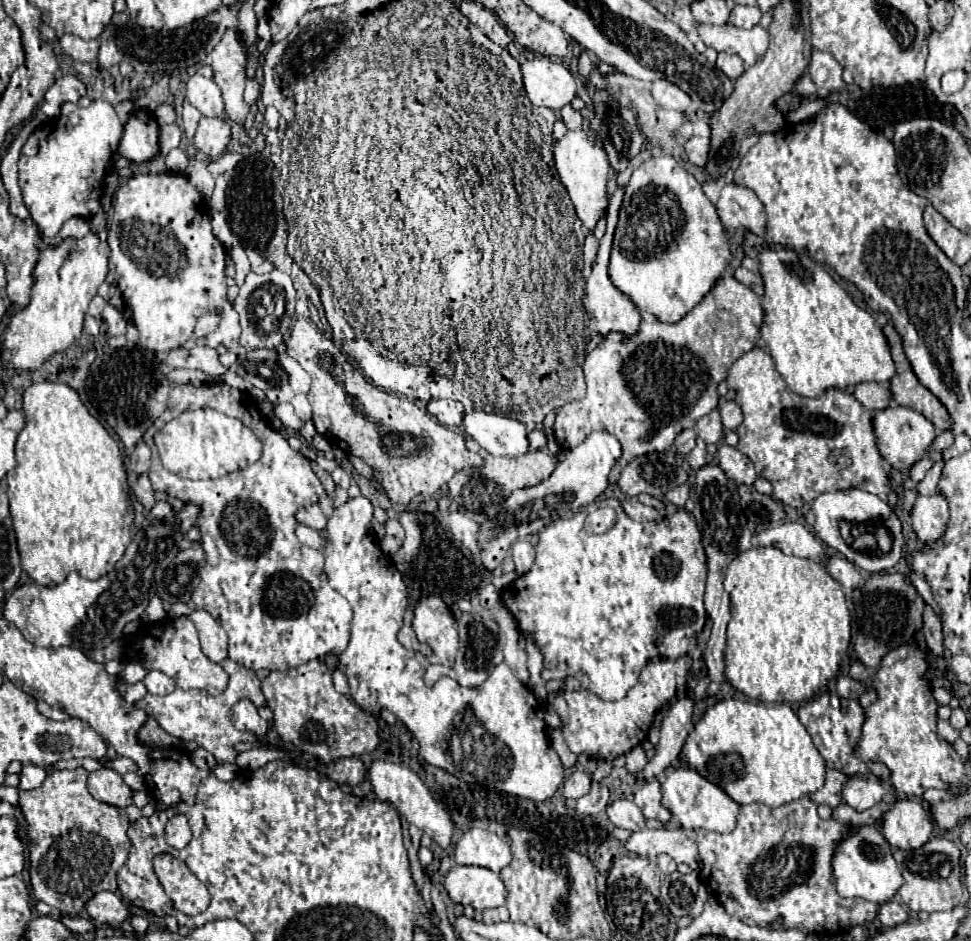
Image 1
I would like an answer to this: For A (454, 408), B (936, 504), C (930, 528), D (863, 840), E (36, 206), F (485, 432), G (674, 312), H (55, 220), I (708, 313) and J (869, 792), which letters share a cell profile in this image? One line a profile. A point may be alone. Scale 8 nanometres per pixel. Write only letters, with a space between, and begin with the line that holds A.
A
B C
D
E H
F
G
I
J

